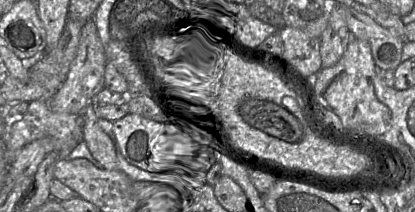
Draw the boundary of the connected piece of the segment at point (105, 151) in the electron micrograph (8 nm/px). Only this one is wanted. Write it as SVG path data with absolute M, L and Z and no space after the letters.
M97 103L88 105L83 116L83 140L88 149L106 170L119 170L112 139L99 127L96 114Z

